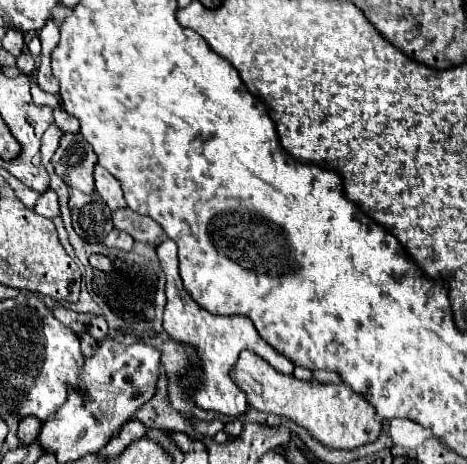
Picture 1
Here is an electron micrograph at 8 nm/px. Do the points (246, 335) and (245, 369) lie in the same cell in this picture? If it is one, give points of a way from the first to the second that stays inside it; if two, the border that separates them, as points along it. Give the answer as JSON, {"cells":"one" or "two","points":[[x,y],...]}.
{"cells":"two","points":[[246,397],[242,389],[230,378],[231,369],[237,364],[241,351],[252,351],[273,366]]}

